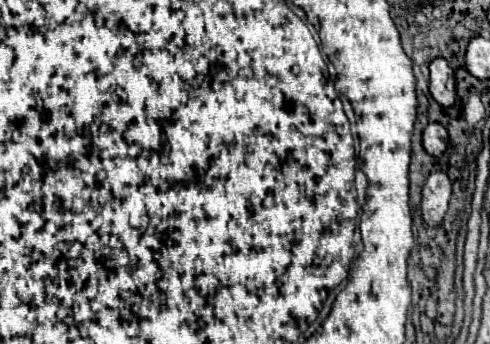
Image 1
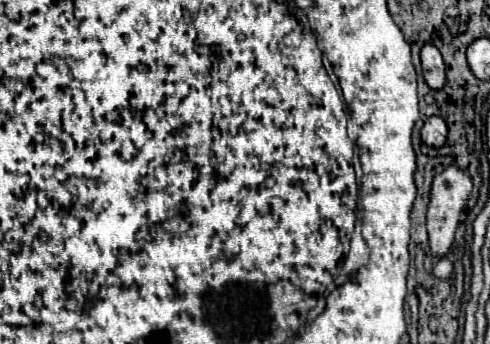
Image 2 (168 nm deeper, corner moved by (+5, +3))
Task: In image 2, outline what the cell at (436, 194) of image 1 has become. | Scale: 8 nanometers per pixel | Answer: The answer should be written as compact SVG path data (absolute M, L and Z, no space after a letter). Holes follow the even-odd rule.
M447 167L445 171L441 171L439 175L433 177L431 183L431 195L429 195L429 207L427 207L427 231L429 231L429 243L431 243L431 251L439 257L443 257L455 237L455 229L457 229L457 221L459 221L459 213L467 201L471 193L471 179L467 177L465 171L457 169L457 167Z

